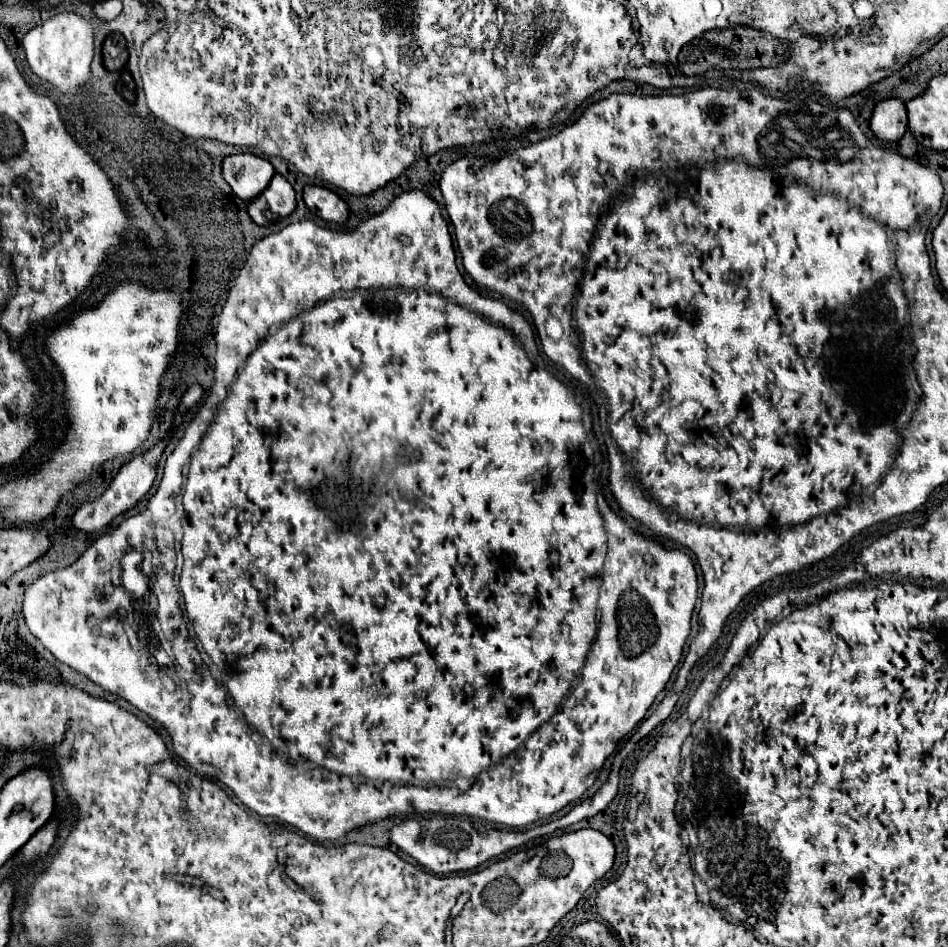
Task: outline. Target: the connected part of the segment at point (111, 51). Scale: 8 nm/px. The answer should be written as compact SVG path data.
M113 32L103 42L103 64L107 70L121 70L127 64L129 52L125 46L125 38L119 32Z

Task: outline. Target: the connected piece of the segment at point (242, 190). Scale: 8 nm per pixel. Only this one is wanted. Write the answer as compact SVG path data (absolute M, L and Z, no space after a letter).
M233 154L223 160L223 178L231 190L245 202L253 200L267 188L275 168L267 158L255 154Z

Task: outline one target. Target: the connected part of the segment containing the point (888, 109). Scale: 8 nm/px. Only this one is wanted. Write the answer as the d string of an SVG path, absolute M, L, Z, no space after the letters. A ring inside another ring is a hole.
M897 98L883 100L875 106L869 120L871 132L883 142L897 142L907 132L907 110Z

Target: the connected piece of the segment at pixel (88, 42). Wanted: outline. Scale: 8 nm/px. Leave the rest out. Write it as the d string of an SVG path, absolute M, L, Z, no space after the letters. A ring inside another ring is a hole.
M61 12L41 26L31 28L25 34L21 46L33 74L59 88L63 94L75 94L81 86L87 84L93 58L93 26L79 14Z

